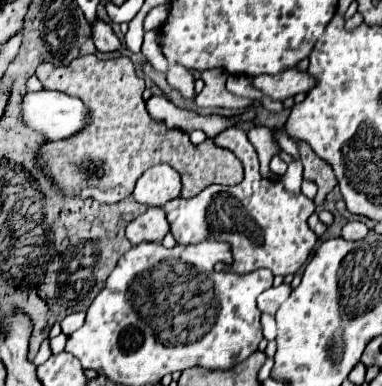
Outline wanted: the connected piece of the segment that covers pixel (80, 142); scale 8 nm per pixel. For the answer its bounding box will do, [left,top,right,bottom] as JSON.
[36,54,242,204]

